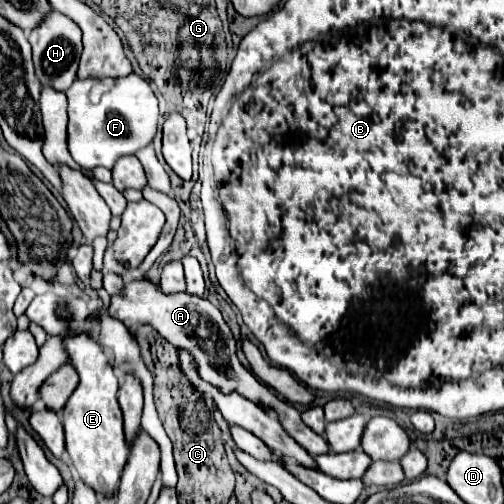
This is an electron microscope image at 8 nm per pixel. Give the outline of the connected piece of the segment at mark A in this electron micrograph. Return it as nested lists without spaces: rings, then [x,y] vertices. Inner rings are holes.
[[[141,280],[141,282],[125,284],[123,296],[113,296],[111,308],[105,308],[105,310],[113,318],[119,318],[129,328],[137,328],[141,324],[151,324],[173,346],[189,350],[195,356],[201,378],[205,382],[221,388],[223,392],[237,390],[241,396],[245,396],[247,400],[253,400],[255,404],[275,408],[277,414],[279,414],[279,422],[285,428],[285,432],[289,432],[313,458],[331,452],[329,442],[323,436],[305,428],[305,424],[303,424],[299,412],[293,408],[293,404],[281,400],[271,388],[261,384],[247,368],[243,368],[243,364],[239,362],[239,358],[235,354],[235,340],[233,340],[229,326],[225,324],[221,312],[207,298],[187,296],[187,292],[167,296],[157,286],[153,286],[149,280]]]

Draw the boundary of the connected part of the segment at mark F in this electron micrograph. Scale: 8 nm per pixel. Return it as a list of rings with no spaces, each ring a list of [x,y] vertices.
[[[131,72],[123,78],[107,78],[101,100],[93,104],[89,100],[89,90],[101,80],[75,80],[73,86],[65,92],[69,100],[69,152],[73,160],[93,170],[97,166],[113,168],[121,156],[133,156],[137,150],[149,146],[157,132],[159,106],[149,82]]]

